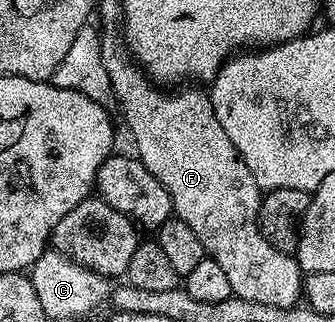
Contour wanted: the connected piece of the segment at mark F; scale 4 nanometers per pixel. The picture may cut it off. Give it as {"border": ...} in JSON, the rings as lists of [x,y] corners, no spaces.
{"border":[[[104,34],[100,47],[105,73],[109,73],[109,81],[113,85],[117,111],[123,114],[127,131],[135,142],[134,154],[145,165],[145,169],[149,169],[149,173],[153,173],[153,177],[165,185],[171,198],[174,218],[185,221],[185,225],[197,233],[197,241],[201,241],[206,258],[221,265],[225,277],[229,277],[232,296],[245,301],[261,301],[261,305],[296,306],[303,295],[305,273],[299,268],[294,254],[273,249],[273,245],[269,245],[259,231],[261,189],[249,165],[245,165],[225,129],[221,129],[221,121],[217,121],[217,113],[213,113],[210,94],[195,85],[187,85],[182,89],[164,89],[156,85],[135,62],[118,34]]]}

